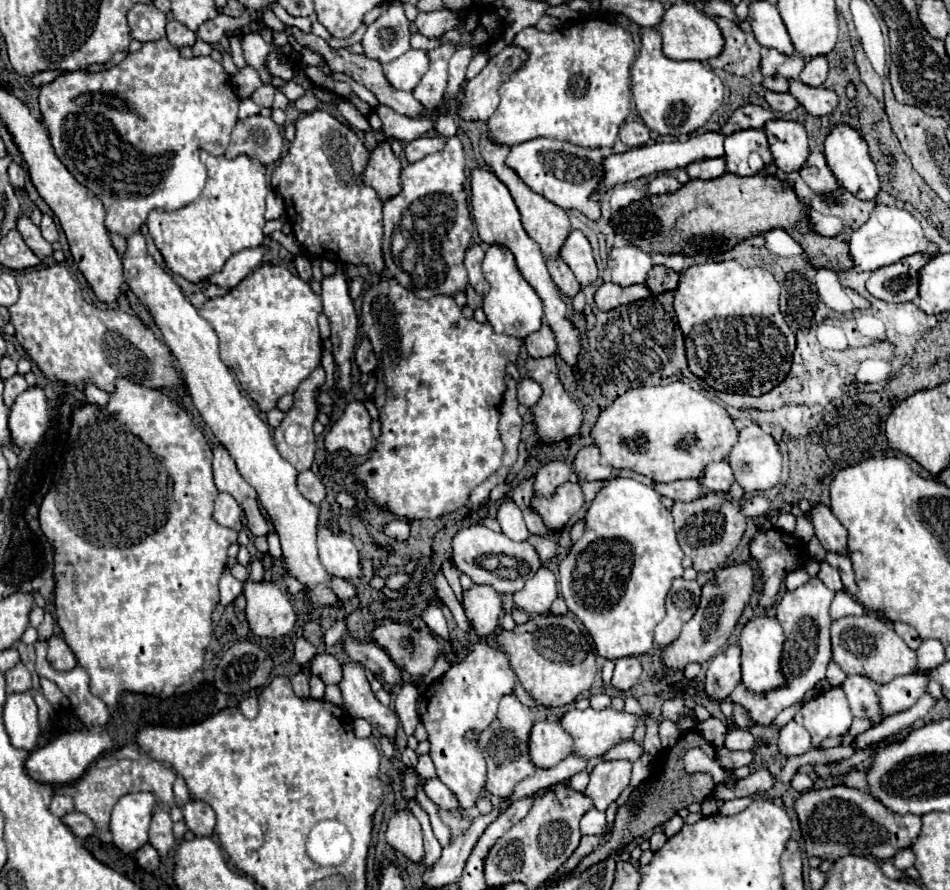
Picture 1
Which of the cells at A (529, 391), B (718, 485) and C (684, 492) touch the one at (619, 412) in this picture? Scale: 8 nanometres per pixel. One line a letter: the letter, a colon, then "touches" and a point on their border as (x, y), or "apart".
A: apart
B: touches (707, 464)
C: touches (677, 480)

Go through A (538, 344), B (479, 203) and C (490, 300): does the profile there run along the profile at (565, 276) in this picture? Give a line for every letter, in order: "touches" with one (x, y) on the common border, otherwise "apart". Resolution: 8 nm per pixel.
A: apart
B: touches (551, 278)
C: apart

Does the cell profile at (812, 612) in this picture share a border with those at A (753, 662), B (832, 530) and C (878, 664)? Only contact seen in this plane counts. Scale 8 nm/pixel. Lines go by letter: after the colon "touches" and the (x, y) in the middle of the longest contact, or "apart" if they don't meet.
A: touches (782, 666)
B: apart
C: touches (830, 641)

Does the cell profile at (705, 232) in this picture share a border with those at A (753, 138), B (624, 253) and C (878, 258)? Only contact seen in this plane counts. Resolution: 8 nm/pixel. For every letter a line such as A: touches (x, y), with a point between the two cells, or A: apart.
A: touches (739, 174)
B: touches (642, 250)
C: touches (848, 253)

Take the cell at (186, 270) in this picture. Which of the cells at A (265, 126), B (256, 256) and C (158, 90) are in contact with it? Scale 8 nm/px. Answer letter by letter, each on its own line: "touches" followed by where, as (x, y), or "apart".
A: touches (249, 158)
B: touches (231, 255)
C: touches (203, 187)

